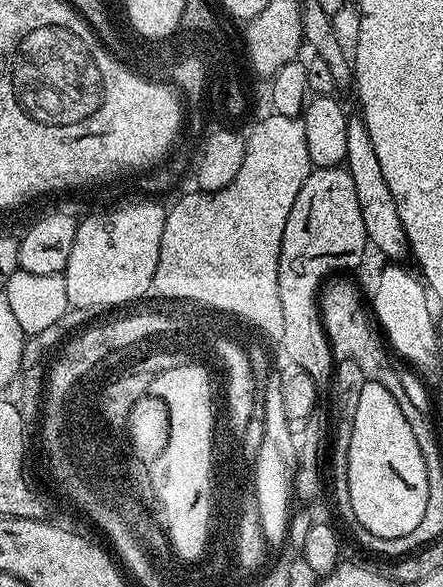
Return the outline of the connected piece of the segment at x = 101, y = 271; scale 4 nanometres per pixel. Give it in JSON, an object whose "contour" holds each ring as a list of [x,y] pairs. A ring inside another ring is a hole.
{"contour":[[[142,199],[139,204],[122,204],[111,212],[94,212],[78,220],[64,273],[70,307],[117,309],[124,302],[145,297],[156,274],[167,209],[153,204],[153,199]]]}

